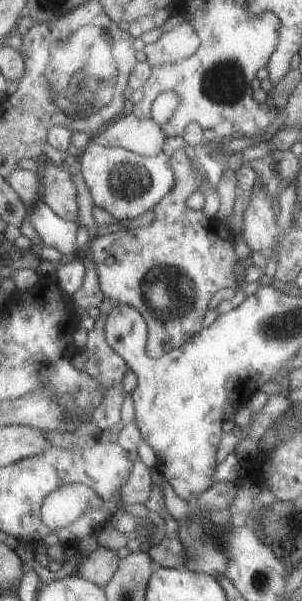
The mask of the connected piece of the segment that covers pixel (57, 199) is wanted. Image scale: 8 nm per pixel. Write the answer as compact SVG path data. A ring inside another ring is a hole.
M43 159L39 164L41 175L42 197L45 203L66 220L77 222L80 207L77 201L77 187L73 183L73 176L69 166Z

